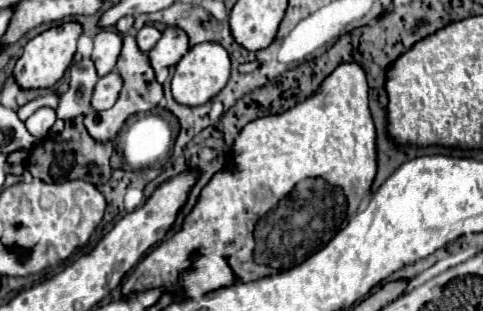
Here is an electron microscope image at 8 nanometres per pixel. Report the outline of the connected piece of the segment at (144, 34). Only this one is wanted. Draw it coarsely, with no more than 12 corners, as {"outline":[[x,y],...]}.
{"outline":[[149,24],[137,32],[137,46],[143,54],[155,48],[161,32]]}

